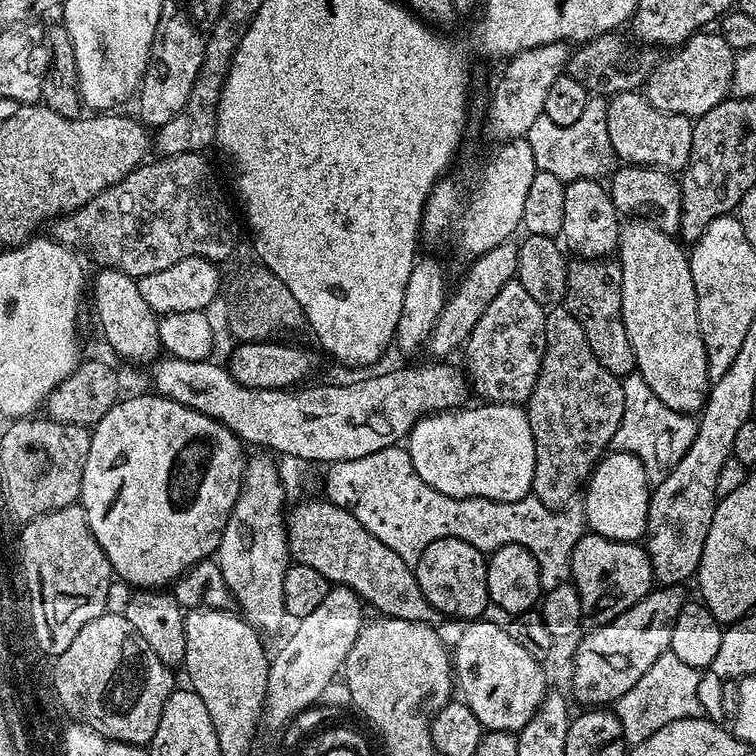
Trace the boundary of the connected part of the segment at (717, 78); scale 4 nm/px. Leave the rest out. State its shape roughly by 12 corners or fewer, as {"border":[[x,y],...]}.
{"border":[[701,30],[657,63],[642,94],[693,118],[729,99],[736,52]]}

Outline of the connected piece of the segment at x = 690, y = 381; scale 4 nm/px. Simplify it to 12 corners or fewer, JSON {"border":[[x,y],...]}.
{"border":[[621,227],[622,318],[636,371],[670,410],[708,401],[688,252]]}

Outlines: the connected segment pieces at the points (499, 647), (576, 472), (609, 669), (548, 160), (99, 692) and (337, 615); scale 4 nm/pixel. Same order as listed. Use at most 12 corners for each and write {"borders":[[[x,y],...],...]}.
{"borders":[[[489,618],[451,653],[462,703],[519,733],[550,684],[545,665]],[[549,307],[526,402],[531,495],[577,499],[622,422],[621,377]],[[653,587],[588,630],[573,694],[608,706],[671,649],[686,603]],[[607,99],[558,126],[534,118],[526,139],[537,169],[565,182],[614,164]],[[119,611],[86,622],[50,672],[99,736],[152,743],[173,669]],[[329,587],[271,657],[263,723],[283,729],[341,675],[366,623]]]}

